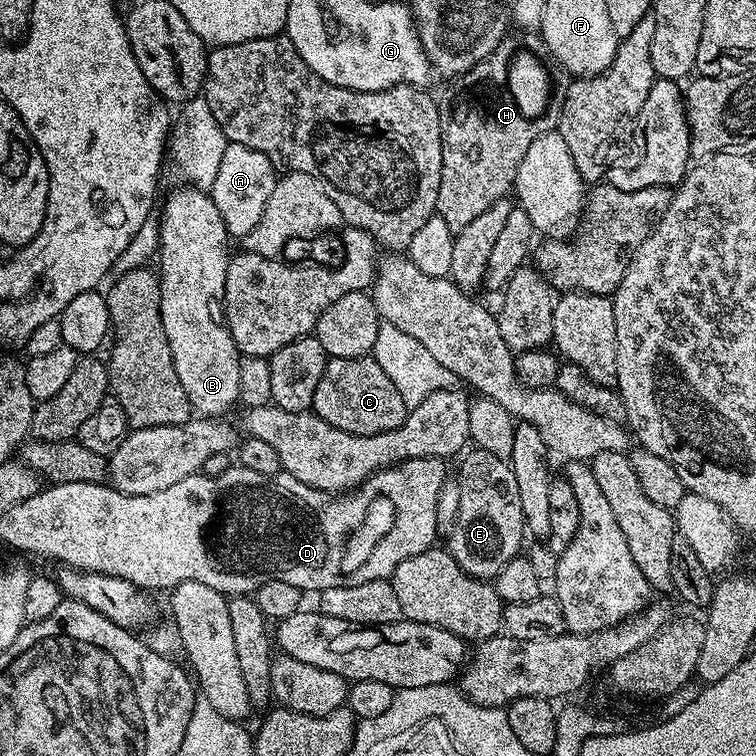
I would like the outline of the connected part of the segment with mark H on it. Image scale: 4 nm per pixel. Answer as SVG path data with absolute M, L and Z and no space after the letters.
M516 30L505 36L503 42L491 54L486 58L482 58L482 62L475 64L469 72L465 72L453 84L456 85L453 86L452 97L448 100L448 112L446 108L442 116L442 127L444 130L442 134L442 182L438 182L436 210L439 216L448 223L452 233L455 234L462 230L462 226L468 225L469 222L474 222L474 218L478 218L478 214L482 214L485 210L490 210L490 206L494 206L496 200L507 197L513 191L516 182L516 171L522 162L522 158L526 156L526 150L530 150L530 142L534 142L534 138L538 138L543 132L553 131L559 125L568 84L566 83L564 69L552 57L546 42L540 37L539 31L536 30Z

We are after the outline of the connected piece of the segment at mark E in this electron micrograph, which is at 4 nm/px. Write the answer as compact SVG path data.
M470 452L460 464L458 479L462 498L458 501L458 518L454 530L450 530L446 538L446 547L466 574L475 580L492 582L506 562L521 555L520 543L526 537L522 501L518 499L518 482L514 482L512 467L507 460L489 452Z

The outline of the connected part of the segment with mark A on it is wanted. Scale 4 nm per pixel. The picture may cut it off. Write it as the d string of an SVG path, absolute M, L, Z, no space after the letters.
M241 144L226 146L210 195L214 206L218 206L218 214L222 214L229 237L243 238L250 234L250 230L254 230L254 226L258 226L277 179L278 169L270 162L270 158L266 158L266 154Z

